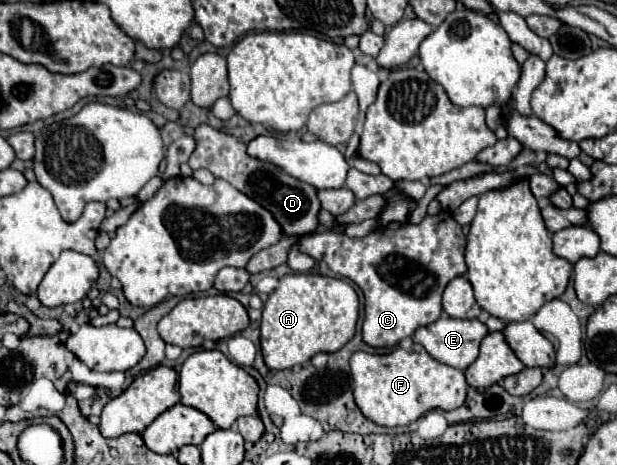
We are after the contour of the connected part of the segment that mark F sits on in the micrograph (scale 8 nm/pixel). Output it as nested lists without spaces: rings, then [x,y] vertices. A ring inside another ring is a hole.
[[[420,344],[410,350],[394,348],[390,354],[356,352],[350,358],[354,398],[360,412],[380,426],[406,426],[432,408],[454,410],[466,400],[466,378],[462,370],[434,360]]]

